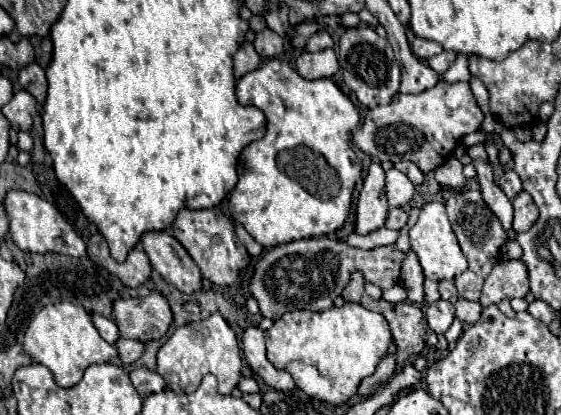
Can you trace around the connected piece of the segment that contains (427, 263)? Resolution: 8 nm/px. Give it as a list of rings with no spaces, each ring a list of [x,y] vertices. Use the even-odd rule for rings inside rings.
[[[430,201],[422,207],[416,225],[410,229],[410,249],[418,255],[420,265],[424,269],[424,275],[432,281],[454,279],[456,275],[460,275],[468,267],[466,257],[462,255],[458,241],[456,241],[456,235],[454,235],[450,221],[446,217],[444,203],[438,203],[438,201]]]

